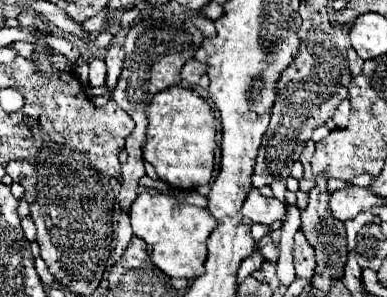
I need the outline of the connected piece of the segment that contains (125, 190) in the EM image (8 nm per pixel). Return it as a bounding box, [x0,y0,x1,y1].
[113,19,203,213]

